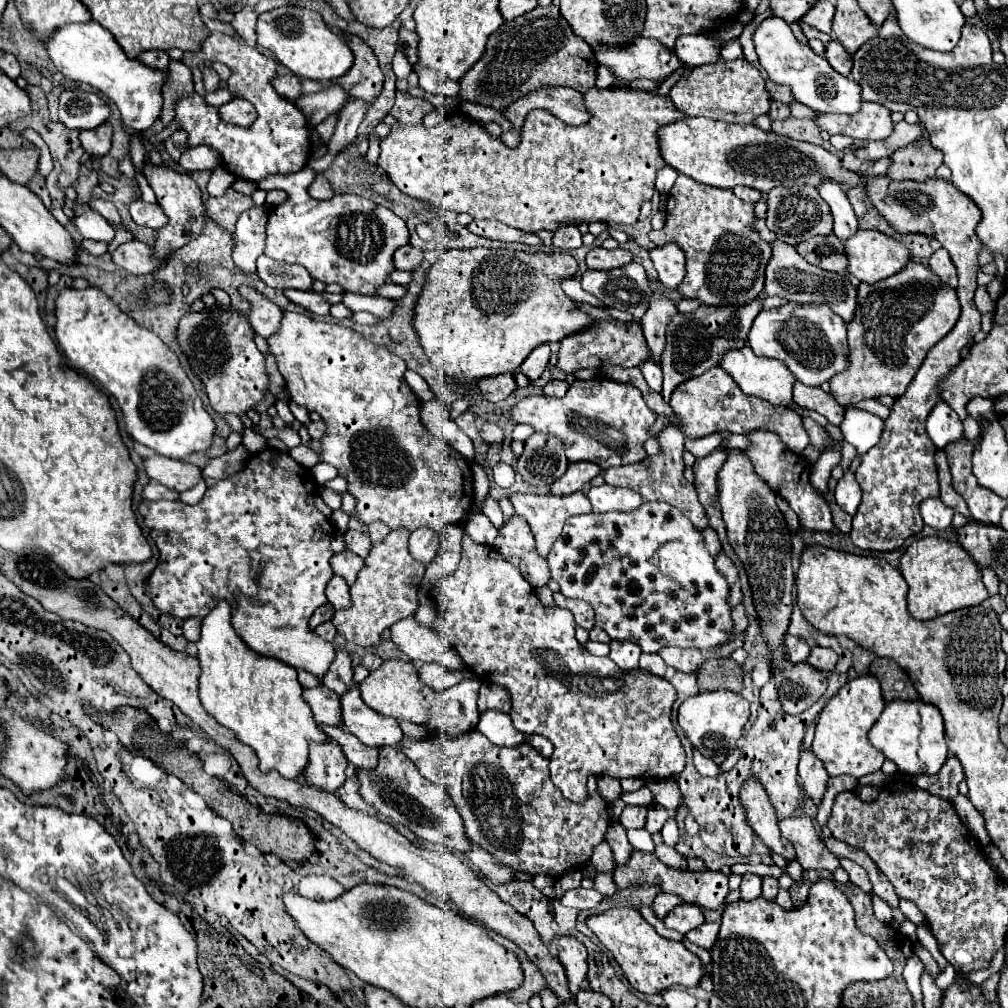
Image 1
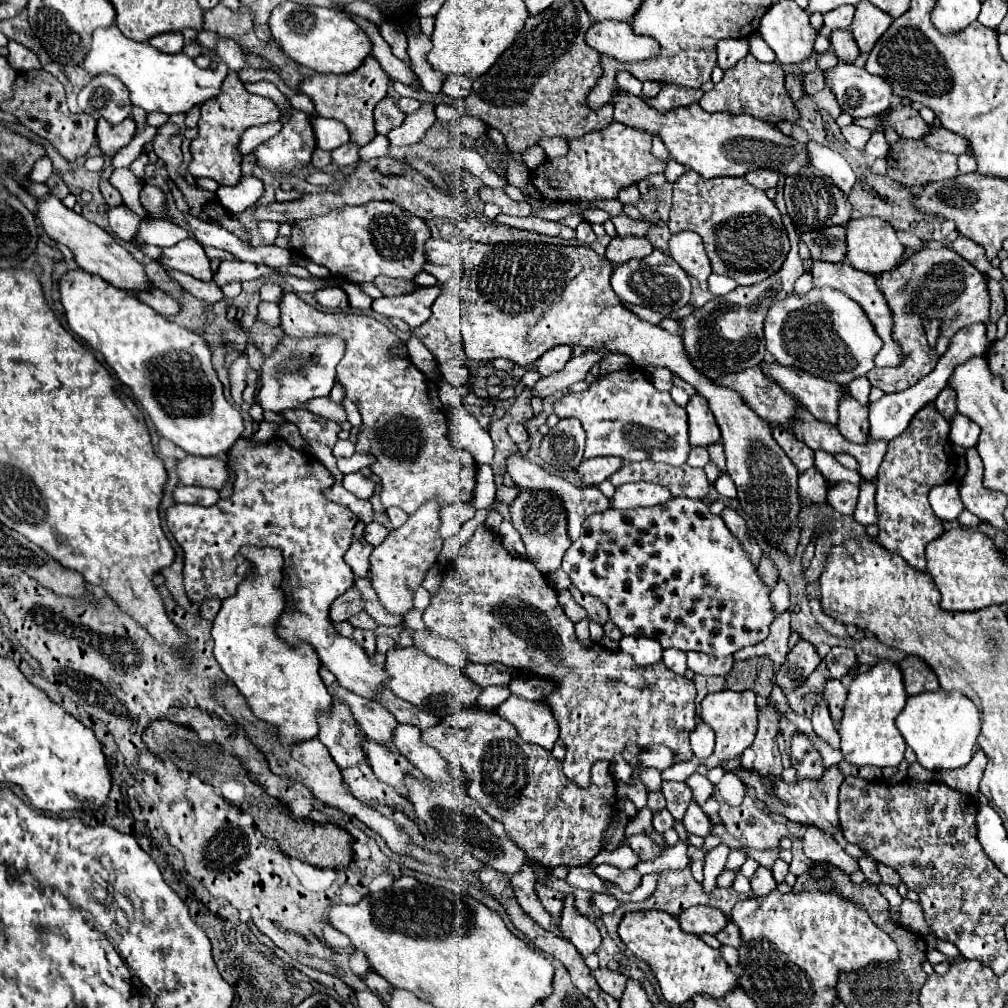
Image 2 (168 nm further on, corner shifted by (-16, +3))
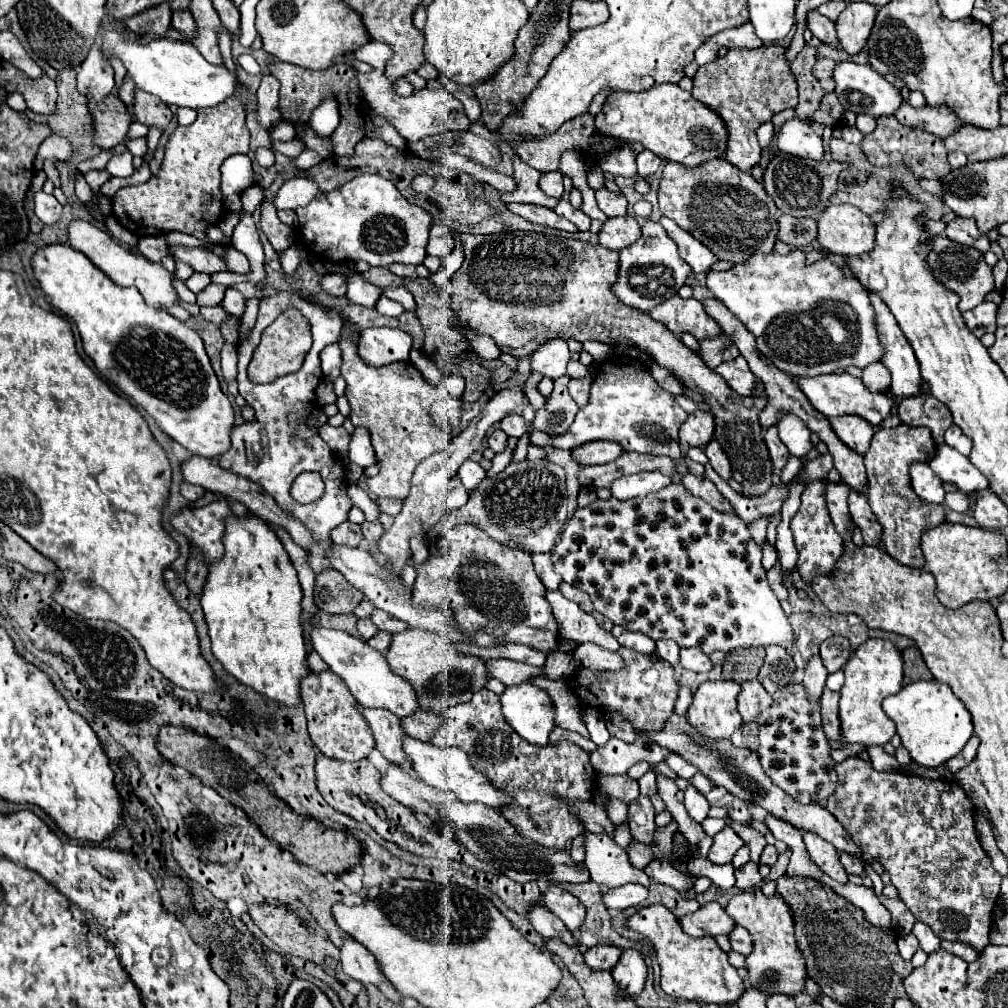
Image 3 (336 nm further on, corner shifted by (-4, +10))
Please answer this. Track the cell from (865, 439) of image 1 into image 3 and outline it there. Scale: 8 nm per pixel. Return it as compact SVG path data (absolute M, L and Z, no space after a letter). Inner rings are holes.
M982 302L974 310L964 312L964 320L972 328L972 334L982 338L986 332L996 332L996 312L998 306L994 302Z

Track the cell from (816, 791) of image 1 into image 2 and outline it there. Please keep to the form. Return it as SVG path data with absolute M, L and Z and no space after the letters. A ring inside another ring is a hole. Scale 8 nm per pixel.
M822 701L820 705L816 705L814 713L812 713L812 727L814 727L814 733L826 741L832 749L838 749L838 743L840 743L840 737L838 737L838 731L834 727L834 721L830 717L830 711L828 711L828 705Z

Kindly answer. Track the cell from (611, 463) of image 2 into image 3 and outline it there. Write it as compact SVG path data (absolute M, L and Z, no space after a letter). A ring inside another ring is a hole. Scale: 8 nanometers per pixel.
M592 440L588 444L576 446L572 450L572 458L582 464L582 466L592 466L592 464L606 464L616 460L622 454L622 446L612 440Z

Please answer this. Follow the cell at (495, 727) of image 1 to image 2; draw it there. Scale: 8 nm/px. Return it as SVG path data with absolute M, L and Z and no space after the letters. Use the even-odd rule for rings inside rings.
M510 695L498 707L498 715L506 719L510 725L514 725L514 729L524 741L536 743L552 751L554 741L558 739L558 723L550 715L548 707L536 701L528 701L528 699Z

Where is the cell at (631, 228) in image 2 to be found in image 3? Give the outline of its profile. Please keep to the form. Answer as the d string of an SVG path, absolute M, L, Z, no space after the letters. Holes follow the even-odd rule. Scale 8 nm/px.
M600 188L596 192L596 200L598 200L598 206L600 210L612 218L612 216L626 216L626 198L620 194L620 192L612 192L608 188Z

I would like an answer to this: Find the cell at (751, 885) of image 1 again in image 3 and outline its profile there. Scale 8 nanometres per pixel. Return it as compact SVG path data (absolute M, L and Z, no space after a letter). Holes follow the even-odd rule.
M748 862L742 868L736 868L734 876L736 876L736 888L740 888L740 890L750 890L750 888L756 888L762 884L758 864L754 864L754 862Z

